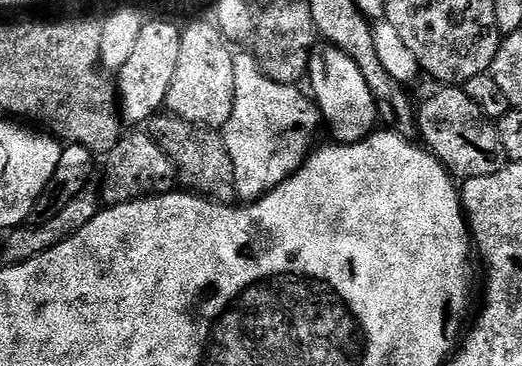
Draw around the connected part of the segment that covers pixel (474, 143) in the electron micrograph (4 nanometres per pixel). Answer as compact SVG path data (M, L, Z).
M440 85L435 89L437 91L430 92L421 103L418 103L414 111L414 123L418 128L418 135L420 131L421 137L424 138L423 146L444 164L444 169L449 175L460 181L474 177L486 177L501 171L506 165L506 156L502 149L500 135L496 131L496 123L487 119L470 102L470 97L466 97L466 93L459 86Z

